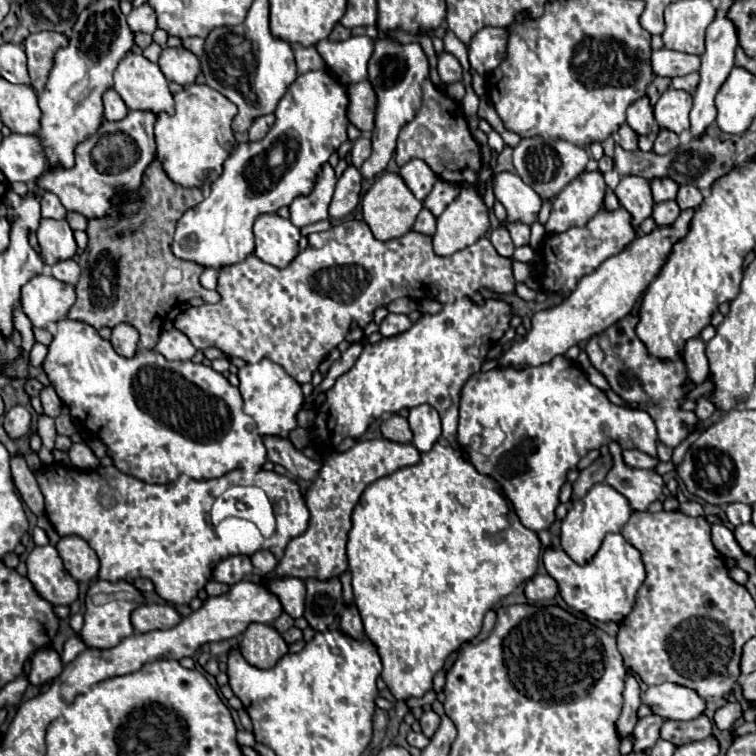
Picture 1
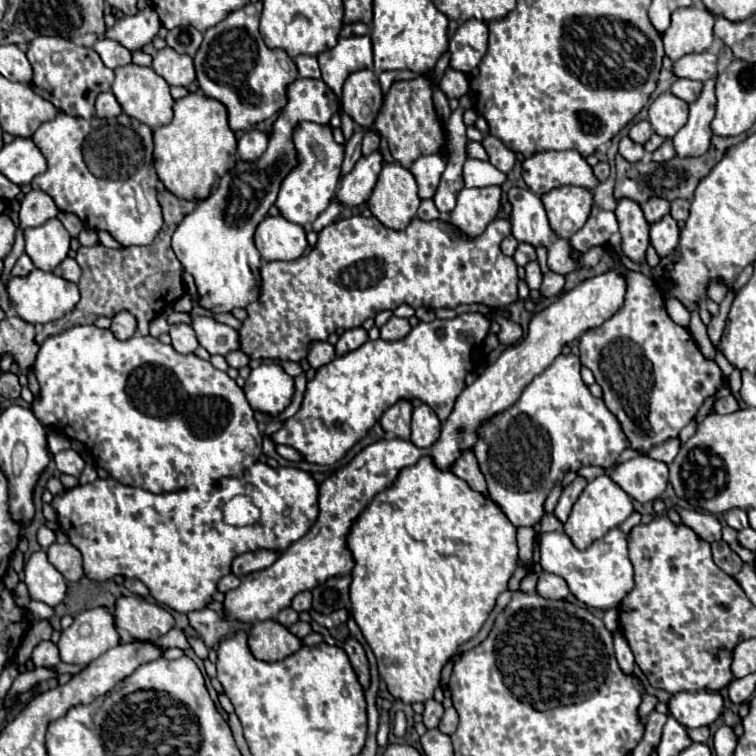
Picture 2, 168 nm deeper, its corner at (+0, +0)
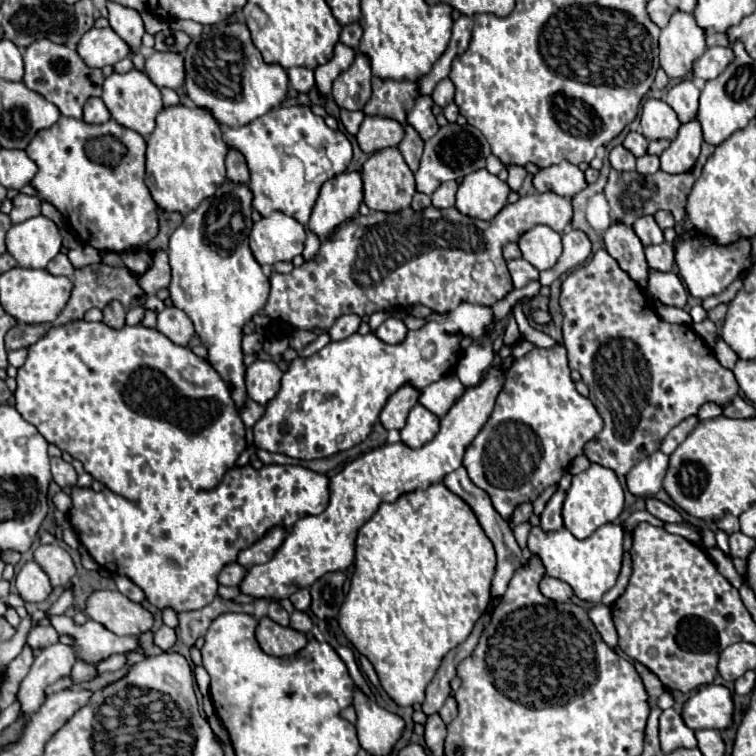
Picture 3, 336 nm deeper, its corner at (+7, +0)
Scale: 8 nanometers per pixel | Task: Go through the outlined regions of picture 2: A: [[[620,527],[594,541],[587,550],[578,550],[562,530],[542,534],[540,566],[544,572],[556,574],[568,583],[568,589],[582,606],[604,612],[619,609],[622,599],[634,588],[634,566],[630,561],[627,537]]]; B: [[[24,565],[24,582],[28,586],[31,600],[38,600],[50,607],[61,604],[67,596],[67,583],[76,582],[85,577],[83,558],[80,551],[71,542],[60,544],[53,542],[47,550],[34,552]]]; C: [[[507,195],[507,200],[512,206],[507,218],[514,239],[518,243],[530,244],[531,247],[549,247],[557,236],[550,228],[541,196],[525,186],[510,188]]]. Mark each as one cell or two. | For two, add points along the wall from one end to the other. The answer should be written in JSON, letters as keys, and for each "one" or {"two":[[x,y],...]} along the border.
{"A":"one","B":{"two":[[45,550],[47,559],[67,582]]},"C":"one"}

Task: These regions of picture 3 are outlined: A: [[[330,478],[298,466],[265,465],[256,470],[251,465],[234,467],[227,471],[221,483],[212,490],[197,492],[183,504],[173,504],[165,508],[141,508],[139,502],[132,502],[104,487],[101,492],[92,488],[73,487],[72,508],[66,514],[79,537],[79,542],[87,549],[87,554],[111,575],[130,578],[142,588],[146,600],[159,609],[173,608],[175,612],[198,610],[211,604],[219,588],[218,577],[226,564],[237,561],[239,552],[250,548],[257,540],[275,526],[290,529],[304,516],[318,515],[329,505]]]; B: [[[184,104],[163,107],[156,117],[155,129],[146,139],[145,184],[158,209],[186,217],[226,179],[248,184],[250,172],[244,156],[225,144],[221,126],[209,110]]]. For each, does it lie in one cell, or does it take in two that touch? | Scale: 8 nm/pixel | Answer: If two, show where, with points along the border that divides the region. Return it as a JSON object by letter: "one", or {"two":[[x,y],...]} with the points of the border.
{"A":"one","B":{"two":[[230,149],[225,157],[226,178]]}}

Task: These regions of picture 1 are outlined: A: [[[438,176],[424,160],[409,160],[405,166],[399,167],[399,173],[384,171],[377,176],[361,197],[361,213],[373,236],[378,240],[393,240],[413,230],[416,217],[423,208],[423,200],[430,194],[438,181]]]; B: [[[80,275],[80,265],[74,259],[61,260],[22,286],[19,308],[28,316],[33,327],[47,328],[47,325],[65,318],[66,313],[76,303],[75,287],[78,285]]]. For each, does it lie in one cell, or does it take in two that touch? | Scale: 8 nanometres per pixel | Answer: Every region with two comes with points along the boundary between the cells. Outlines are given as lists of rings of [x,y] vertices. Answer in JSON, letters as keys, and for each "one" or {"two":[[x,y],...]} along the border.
{"A":{"two":[[399,172],[405,185],[422,201]]},"B":{"two":[[46,271],[56,279],[70,283],[74,287]]}}

